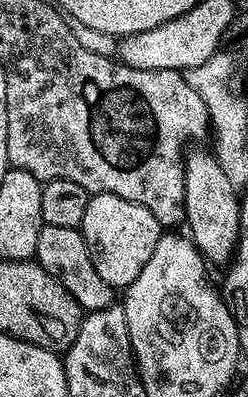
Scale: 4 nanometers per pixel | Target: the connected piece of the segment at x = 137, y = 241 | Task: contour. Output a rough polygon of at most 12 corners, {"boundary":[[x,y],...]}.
{"boundary":[[94,193],[81,224],[99,279],[124,291],[163,234],[147,207]]}

